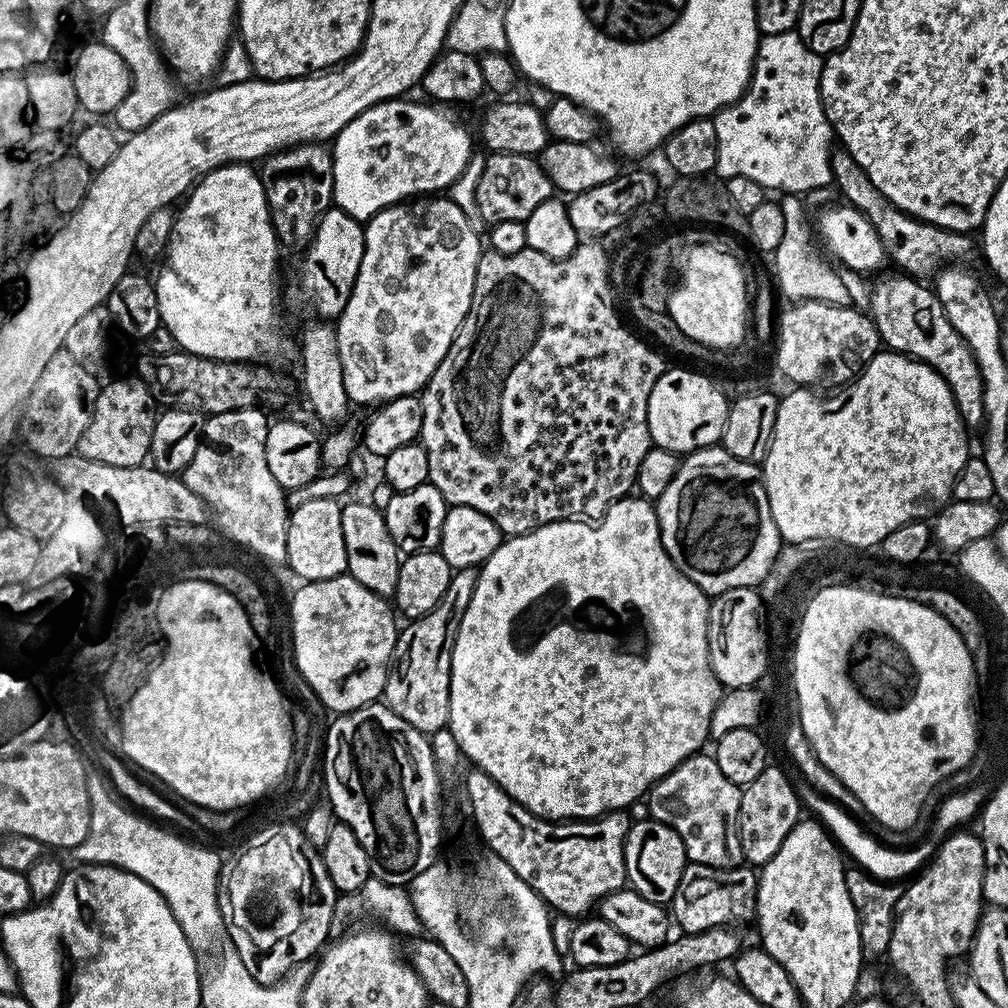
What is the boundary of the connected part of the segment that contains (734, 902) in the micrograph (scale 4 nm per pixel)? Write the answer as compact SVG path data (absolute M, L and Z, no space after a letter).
M689 862L682 870L682 882L674 890L670 916L681 933L701 932L711 928L739 925L739 920L751 921L756 914L756 886L758 872L755 867L715 868Z

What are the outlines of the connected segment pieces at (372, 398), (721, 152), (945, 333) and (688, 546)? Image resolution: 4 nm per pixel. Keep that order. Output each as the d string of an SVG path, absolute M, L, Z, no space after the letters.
M432 194L427 198L406 200L403 204L384 208L366 221L364 224L364 253L362 254L362 262L358 266L356 281L342 314L335 317L334 320L338 354L342 358L342 382L346 384L346 394L353 405L373 404L372 406L379 406L399 396L419 393L434 374L434 370L438 370L442 358L446 358L446 354L470 310L474 282L478 274L478 262L482 255L480 239L482 239L481 233L476 232L474 226L470 226L470 222L466 222L466 214L462 214L462 210L458 210L456 203L444 194Z
M795 30L761 39L747 90L714 117L714 131L718 133L717 177L751 178L758 186L771 191L773 188L777 194L805 194L832 184L834 133L820 101L821 67L822 57L810 50Z
M896 274L893 280L880 280L872 284L869 294L870 319L876 325L881 341L891 351L901 352L914 360L921 360L943 378L950 386L950 394L958 406L958 414L969 429L979 429L984 423L984 383L974 362L974 354L966 342L950 326L942 302L927 283L907 274Z
M722 446L687 453L654 507L666 554L709 597L735 588L756 588L780 552L780 531L770 514L761 469L751 460L734 458Z

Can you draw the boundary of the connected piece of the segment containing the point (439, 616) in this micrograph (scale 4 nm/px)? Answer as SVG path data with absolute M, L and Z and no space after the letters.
M476 568L455 569L438 606L434 606L430 614L405 623L405 628L403 625L399 629L382 700L394 714L398 714L398 718L410 722L410 726L419 732L433 734L448 723L452 647L462 614L466 614L466 606L470 606L470 598L474 598L477 575Z

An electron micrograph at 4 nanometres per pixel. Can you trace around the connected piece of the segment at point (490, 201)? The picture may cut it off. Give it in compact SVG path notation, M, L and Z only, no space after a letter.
M492 154L483 161L482 178L478 178L478 210L482 210L485 225L502 222L520 222L530 218L542 202L553 199L554 189L550 178L542 170L539 159L534 156Z

